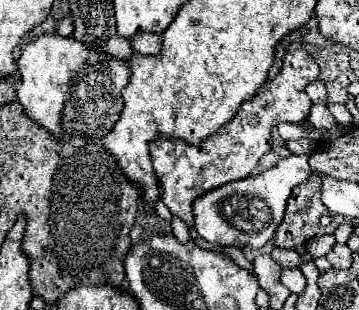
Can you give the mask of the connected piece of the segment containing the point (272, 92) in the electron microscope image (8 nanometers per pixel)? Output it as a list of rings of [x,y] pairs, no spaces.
[[[290,44],[280,74],[272,82],[264,84],[260,92],[254,96],[254,100],[242,104],[240,112],[232,122],[222,126],[214,136],[204,140],[200,146],[190,146],[182,140],[158,138],[152,144],[152,164],[162,184],[162,202],[168,206],[168,210],[176,218],[184,220],[188,228],[192,228],[192,204],[198,196],[228,182],[250,176],[260,156],[270,150],[270,128],[278,122],[302,124],[308,118],[312,102],[304,88],[310,82],[318,80],[318,74],[320,70],[312,56],[300,44]]]

